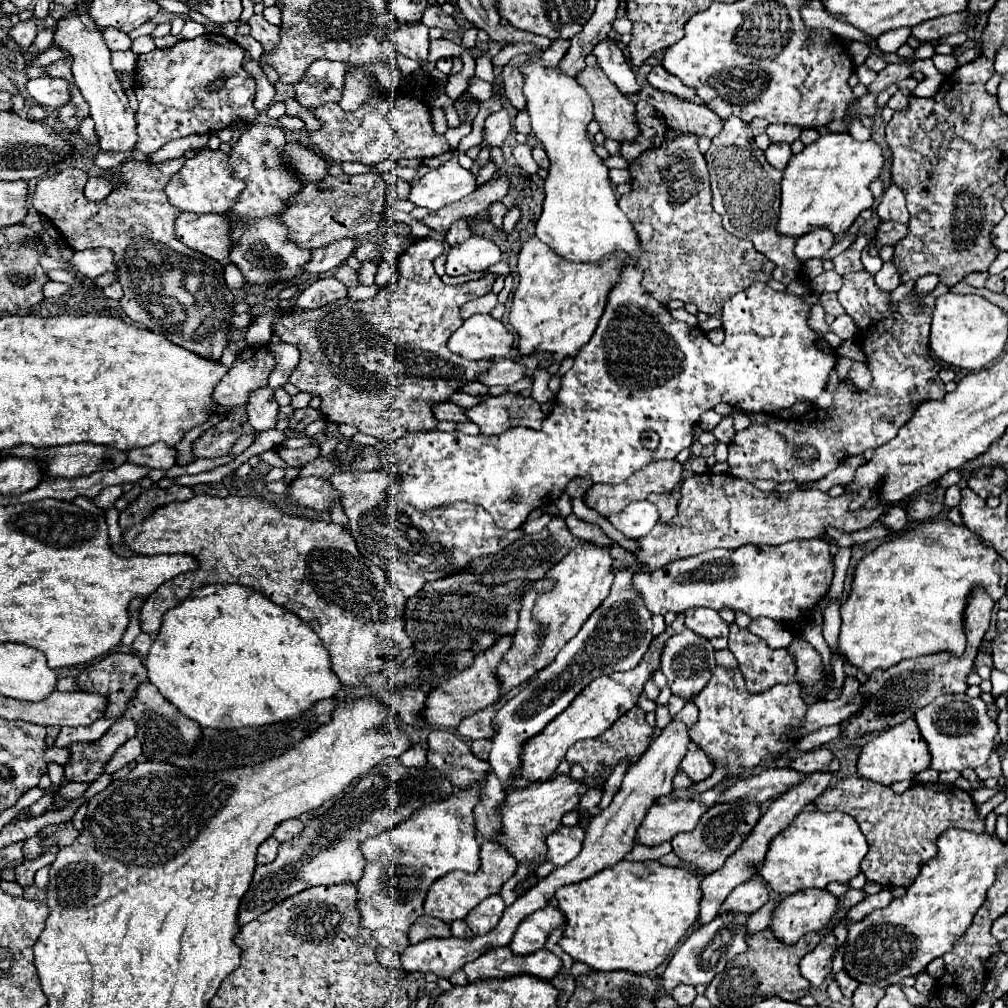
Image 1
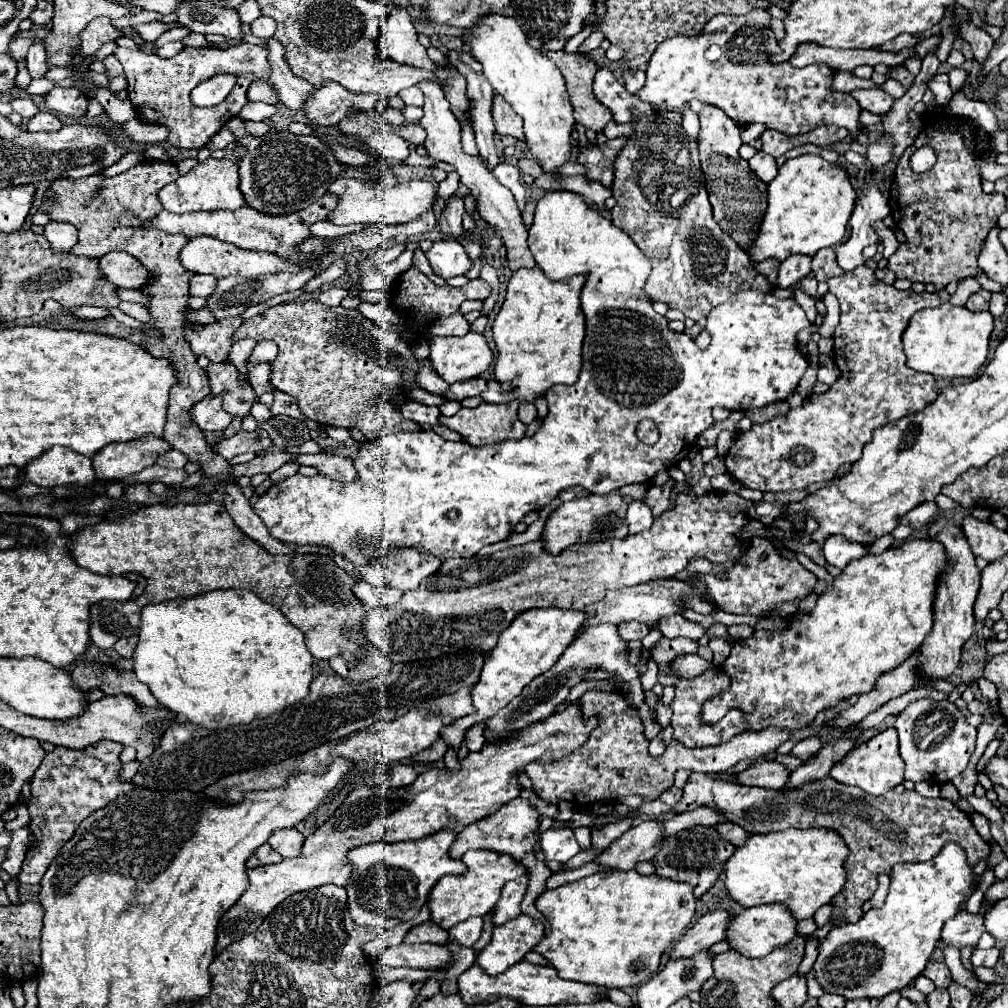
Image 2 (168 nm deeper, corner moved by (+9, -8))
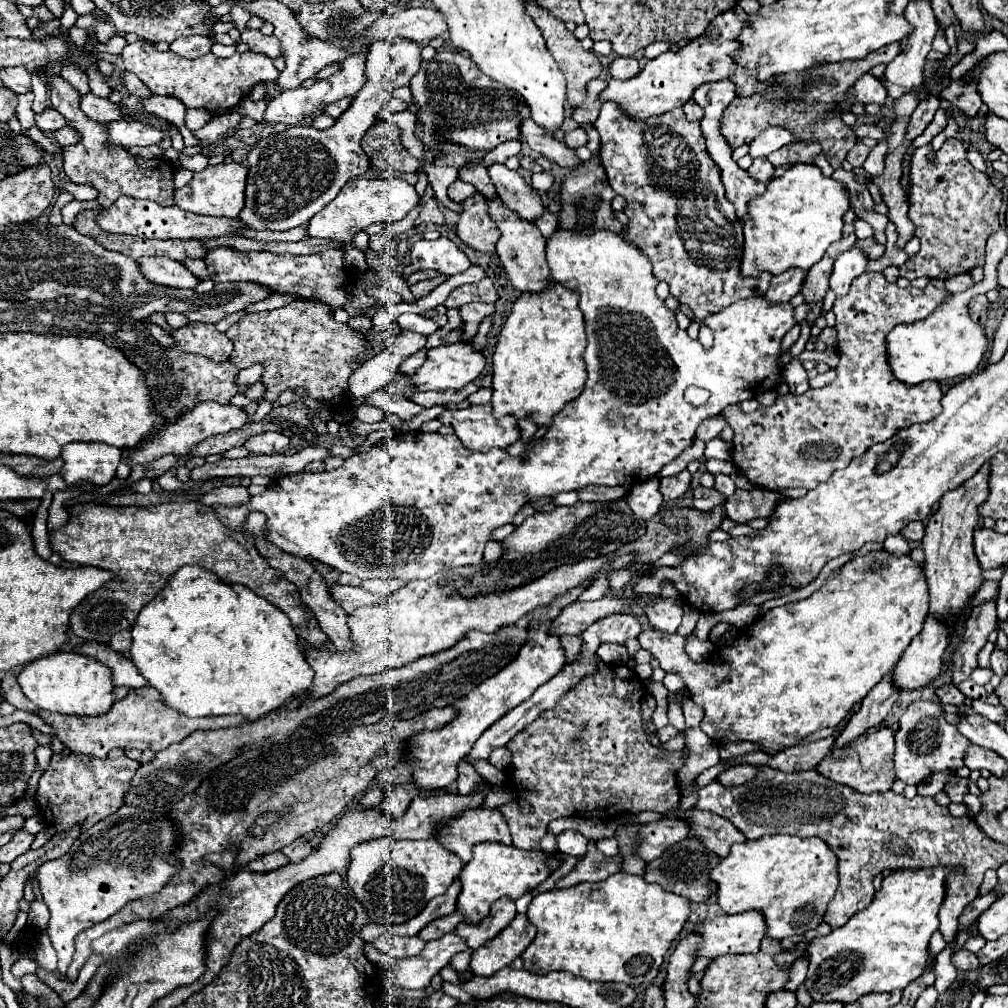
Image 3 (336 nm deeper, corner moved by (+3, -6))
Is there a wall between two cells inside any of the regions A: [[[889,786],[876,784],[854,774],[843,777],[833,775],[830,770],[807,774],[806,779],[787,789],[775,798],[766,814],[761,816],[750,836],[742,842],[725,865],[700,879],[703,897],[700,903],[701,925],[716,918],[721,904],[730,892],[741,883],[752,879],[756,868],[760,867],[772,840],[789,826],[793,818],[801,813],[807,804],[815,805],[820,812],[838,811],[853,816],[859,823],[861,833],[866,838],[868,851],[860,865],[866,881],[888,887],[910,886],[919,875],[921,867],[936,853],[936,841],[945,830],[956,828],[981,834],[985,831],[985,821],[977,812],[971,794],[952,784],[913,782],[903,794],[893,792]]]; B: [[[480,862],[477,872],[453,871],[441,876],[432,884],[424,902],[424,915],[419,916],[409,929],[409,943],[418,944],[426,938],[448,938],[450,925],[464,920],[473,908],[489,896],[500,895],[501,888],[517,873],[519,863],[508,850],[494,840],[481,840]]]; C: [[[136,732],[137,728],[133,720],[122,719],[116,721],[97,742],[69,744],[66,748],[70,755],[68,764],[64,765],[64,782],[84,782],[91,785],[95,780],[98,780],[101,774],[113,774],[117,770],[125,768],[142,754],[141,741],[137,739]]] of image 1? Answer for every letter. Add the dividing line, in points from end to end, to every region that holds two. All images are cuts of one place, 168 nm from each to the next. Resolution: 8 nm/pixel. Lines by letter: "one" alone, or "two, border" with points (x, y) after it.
A: two, border (835, 777), (824, 789), (813, 802)
B: two, border (424, 914), (438, 917), (450, 924)
C: two, border (135, 737), (130, 737), (114, 753), (104, 766), (104, 772)

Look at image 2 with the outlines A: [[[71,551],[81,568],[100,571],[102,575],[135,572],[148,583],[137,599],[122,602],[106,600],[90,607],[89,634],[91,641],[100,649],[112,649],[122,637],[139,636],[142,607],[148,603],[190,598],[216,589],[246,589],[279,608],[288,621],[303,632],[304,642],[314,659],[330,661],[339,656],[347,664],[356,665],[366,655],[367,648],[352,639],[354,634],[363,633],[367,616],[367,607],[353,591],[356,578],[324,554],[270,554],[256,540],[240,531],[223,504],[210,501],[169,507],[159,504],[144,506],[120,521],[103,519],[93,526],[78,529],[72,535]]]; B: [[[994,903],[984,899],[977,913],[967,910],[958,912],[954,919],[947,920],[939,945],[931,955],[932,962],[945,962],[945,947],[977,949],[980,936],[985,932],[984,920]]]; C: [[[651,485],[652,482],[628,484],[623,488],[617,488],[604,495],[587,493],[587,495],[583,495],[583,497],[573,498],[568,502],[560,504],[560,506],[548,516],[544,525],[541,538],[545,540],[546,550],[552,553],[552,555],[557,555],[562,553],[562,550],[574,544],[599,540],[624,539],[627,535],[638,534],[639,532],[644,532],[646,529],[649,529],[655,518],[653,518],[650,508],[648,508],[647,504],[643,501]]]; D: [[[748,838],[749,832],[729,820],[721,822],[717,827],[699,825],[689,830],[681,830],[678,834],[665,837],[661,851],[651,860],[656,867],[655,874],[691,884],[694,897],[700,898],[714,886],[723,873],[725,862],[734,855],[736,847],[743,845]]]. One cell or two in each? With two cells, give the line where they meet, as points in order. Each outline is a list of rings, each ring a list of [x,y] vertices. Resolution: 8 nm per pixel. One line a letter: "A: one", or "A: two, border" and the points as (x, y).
A: one
B: one
C: two, border (642, 501), (639, 499), (632, 501), (625, 511), (626, 530), (629, 534)
D: two, border (717, 827), (716, 829), (720, 834), (735, 847)

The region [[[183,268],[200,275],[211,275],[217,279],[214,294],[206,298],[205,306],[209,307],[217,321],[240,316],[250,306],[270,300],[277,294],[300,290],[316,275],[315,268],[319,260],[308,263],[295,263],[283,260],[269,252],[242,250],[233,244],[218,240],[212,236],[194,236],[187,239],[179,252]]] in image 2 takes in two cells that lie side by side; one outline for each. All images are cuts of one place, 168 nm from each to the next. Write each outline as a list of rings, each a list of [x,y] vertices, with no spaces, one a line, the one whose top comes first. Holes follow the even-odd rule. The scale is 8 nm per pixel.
[[[194,236],[187,239],[179,252],[179,259],[183,268],[200,275],[215,276],[216,279],[225,277],[253,277],[265,274],[274,274],[280,271],[299,271],[305,267],[315,269],[319,265],[319,260],[309,261],[308,263],[295,263],[289,260],[283,260],[276,255],[270,255],[269,252],[257,252],[255,250],[242,250],[233,244],[218,240],[212,236]]]
[[[305,267],[299,269],[299,271],[280,271],[274,274],[265,274],[261,276],[234,276],[217,279],[217,288],[212,296],[206,298],[207,303],[205,306],[209,307],[209,310],[211,310],[211,313],[217,321],[237,317],[245,312],[245,310],[248,310],[250,306],[266,302],[266,300],[270,300],[270,298],[277,296],[277,294],[280,295],[285,294],[285,292],[288,293],[293,290],[302,289],[315,275],[315,269],[312,267]]]

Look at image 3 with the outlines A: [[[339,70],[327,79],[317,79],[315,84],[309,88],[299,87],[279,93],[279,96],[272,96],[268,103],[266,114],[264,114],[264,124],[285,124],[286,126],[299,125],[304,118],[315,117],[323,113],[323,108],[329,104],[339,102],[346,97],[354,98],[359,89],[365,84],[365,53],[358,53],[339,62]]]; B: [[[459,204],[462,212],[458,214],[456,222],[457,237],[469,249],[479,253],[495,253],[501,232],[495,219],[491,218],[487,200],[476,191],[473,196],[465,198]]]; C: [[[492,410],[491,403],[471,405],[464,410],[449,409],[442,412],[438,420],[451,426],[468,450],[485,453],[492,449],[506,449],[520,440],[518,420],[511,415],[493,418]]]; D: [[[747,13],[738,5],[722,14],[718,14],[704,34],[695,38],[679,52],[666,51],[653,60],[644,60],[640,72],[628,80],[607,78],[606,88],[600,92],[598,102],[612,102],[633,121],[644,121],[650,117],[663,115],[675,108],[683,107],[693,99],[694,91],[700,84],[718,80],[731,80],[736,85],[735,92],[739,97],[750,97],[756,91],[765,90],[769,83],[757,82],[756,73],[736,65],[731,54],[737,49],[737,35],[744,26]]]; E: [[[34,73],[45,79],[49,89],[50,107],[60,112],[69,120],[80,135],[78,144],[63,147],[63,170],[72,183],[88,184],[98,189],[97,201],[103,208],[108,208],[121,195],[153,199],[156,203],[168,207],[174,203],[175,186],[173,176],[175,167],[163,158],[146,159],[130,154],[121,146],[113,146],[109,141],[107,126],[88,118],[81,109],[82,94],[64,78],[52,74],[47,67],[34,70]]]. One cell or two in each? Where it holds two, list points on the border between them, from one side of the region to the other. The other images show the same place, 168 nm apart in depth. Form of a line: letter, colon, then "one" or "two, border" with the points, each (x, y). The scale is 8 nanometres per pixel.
A: one
B: one
C: one
D: one
E: one

